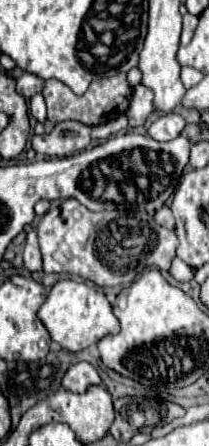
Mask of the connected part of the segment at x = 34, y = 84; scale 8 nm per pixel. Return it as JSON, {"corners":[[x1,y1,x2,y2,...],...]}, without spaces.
{"corners":[[25,72,25,74,17,80,17,92,19,92,21,96,35,96,35,94,39,94,41,90,43,90,43,80,37,78,35,74]]}

